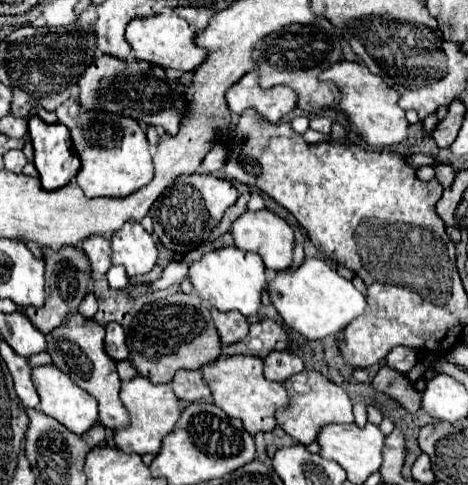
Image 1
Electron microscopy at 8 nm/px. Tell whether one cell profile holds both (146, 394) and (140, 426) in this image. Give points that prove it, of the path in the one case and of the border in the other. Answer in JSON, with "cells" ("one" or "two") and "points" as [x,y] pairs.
{"cells":"one","points":[[142,410]]}

